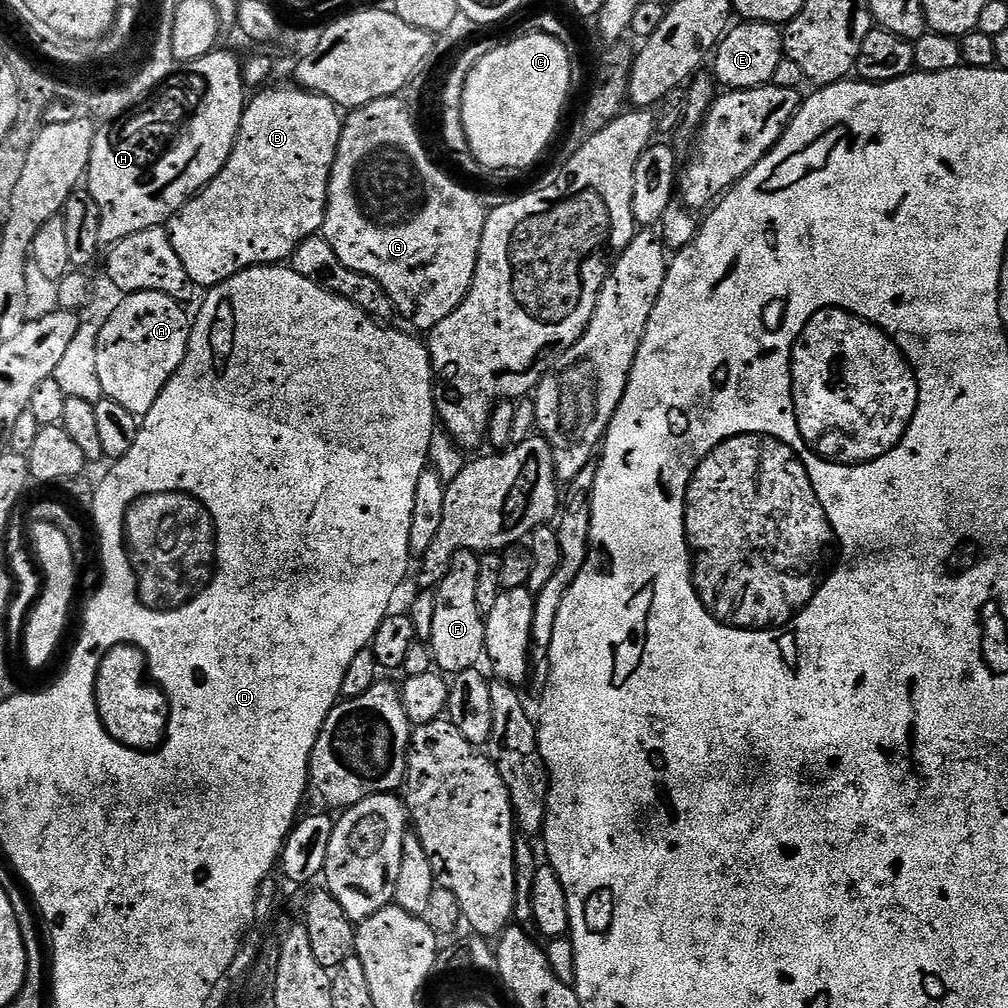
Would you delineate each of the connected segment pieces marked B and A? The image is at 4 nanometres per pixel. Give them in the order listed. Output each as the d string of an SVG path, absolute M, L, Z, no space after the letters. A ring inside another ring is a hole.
M292 87L293 89L267 88L257 91L247 101L236 144L229 156L229 160L222 166L221 172L192 197L170 221L170 235L174 251L177 252L178 258L182 258L182 266L186 266L186 274L190 274L193 285L200 287L201 284L201 289L204 290L215 288L217 284L228 280L234 274L246 271L247 268L280 266L285 262L291 261L294 250L298 250L300 243L306 238L317 235L324 227L324 215L328 209L328 183L330 182L330 174L332 173L334 158L338 150L338 142L340 141L340 129L342 127L341 109L337 108L336 103L330 98L320 96L317 92L305 92L297 90L295 87Z
M134 292L121 300L124 301L113 310L112 317L99 325L98 382L102 382L107 399L118 402L118 406L126 406L130 414L142 418L152 409L154 402L158 402L158 394L162 394L166 382L170 382L186 358L190 316L184 313L185 305L181 301L161 292Z

